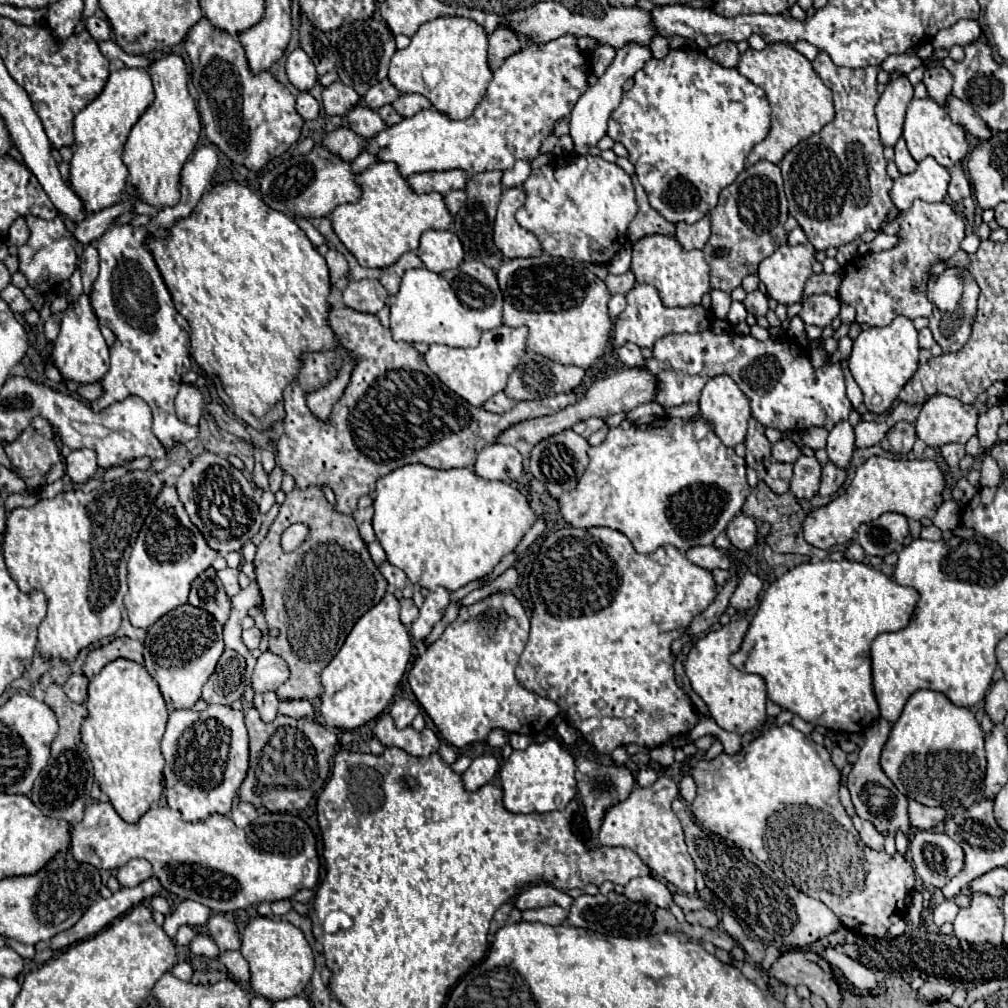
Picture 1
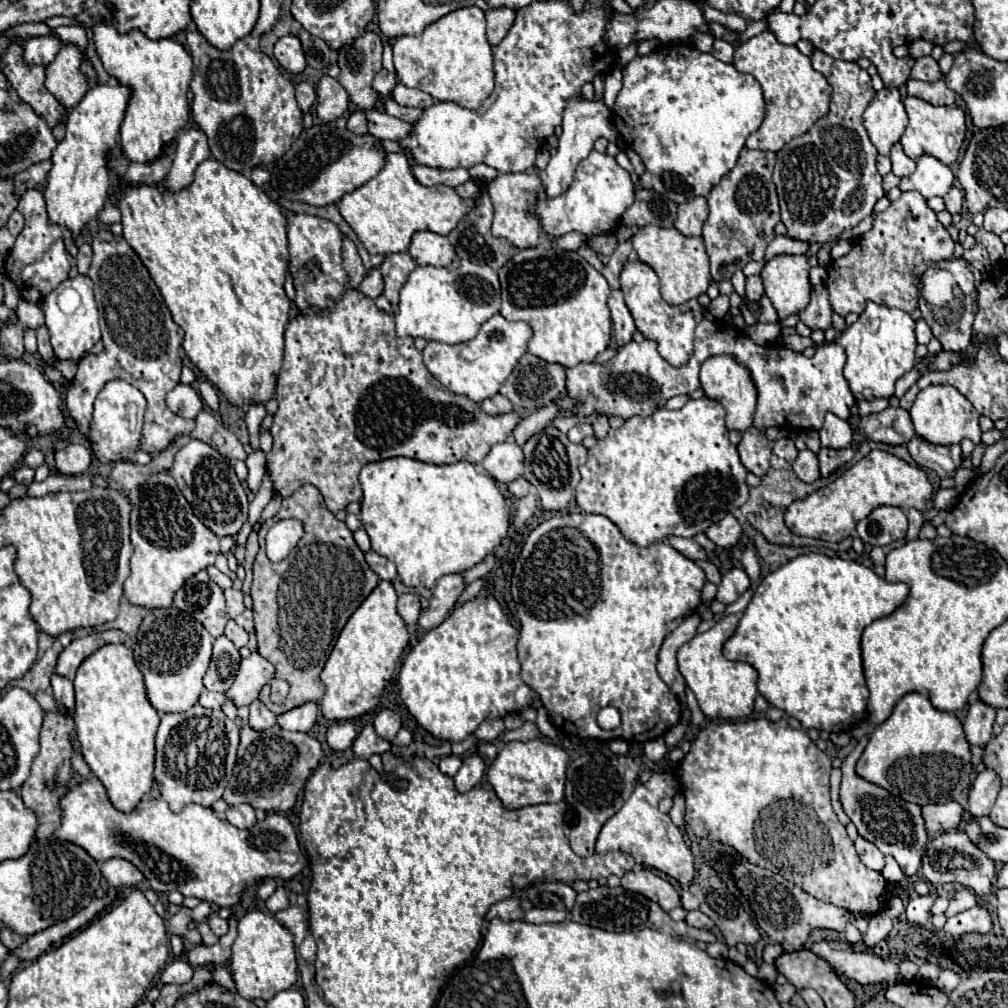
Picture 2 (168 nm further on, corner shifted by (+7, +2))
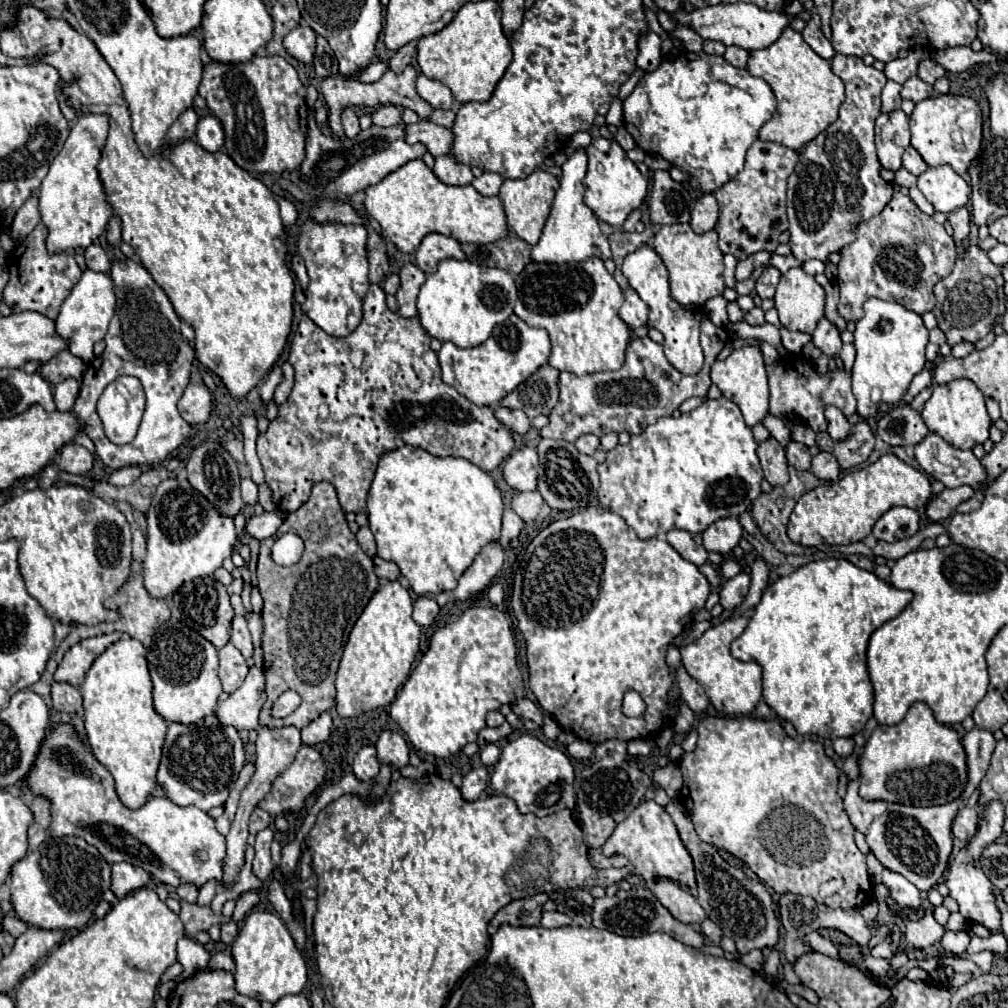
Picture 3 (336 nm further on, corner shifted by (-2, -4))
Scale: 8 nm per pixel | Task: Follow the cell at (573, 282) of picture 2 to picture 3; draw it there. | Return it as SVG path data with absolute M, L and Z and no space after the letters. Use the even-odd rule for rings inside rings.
M589 258L589 260L579 262L579 264L563 264L563 266L531 262L519 276L515 276L515 284L517 284L517 290L519 290L519 298L517 298L517 302L515 302L515 314L517 314L523 322L527 322L529 326L533 326L533 328L545 328L545 330L549 332L549 336L551 336L551 346L553 346L553 350L551 350L551 356L549 356L549 366L553 366L553 368L557 368L557 370L567 370L567 372L577 374L577 376L585 376L585 374L601 372L601 370L617 370L617 368L621 368L621 364L625 362L625 348L627 348L627 344L629 344L629 340L631 340L631 330L629 330L629 326L627 326L627 324L619 318L619 314L617 314L617 310L619 310L621 304L623 304L623 292L621 292L619 284L615 282L615 278L605 270L603 260L599 260L599 258Z

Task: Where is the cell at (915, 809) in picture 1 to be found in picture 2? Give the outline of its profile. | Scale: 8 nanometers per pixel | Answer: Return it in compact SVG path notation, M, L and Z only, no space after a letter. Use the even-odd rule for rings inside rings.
M958 802L928 804L922 806L922 814L924 814L924 826L932 836L940 832L956 830L962 822L962 806Z

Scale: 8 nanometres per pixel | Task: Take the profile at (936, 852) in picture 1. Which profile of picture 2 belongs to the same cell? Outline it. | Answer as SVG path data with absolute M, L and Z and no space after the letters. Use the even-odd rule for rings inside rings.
M944 832L932 838L926 846L920 876L930 884L962 884L974 890L978 896L990 896L992 884L996 880L996 866L994 862L980 852L964 832Z

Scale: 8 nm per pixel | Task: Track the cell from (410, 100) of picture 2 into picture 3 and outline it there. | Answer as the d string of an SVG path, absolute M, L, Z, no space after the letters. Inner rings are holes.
M425 74L417 76L417 94L423 100L427 100L433 108L443 108L443 110L453 108L451 90L445 84L437 82L437 80L429 80Z

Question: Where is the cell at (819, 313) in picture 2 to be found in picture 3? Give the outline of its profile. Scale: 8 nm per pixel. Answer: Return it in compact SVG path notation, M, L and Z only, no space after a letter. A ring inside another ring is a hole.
M823 318L819 324L817 324L817 330L813 332L813 338L811 342L829 358L835 358L841 350L841 338L839 338L839 332L837 328L827 320Z

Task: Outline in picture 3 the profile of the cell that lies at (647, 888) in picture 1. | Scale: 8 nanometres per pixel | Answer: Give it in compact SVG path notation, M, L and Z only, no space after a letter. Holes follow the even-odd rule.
M655 880L651 886L653 894L657 896L657 900L683 924L691 924L691 922L701 922L707 918L705 910L701 908L701 904L697 902L695 896L691 896L689 890L685 890L683 886L671 882L671 880Z

